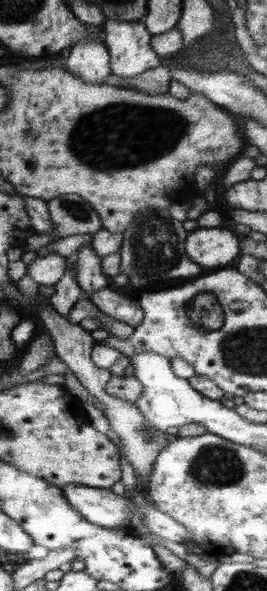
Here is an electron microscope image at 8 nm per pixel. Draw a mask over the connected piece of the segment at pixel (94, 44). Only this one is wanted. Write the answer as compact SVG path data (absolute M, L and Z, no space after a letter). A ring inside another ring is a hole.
M85 39L69 49L66 68L85 83L103 84L104 77L112 72L110 54L101 39Z

